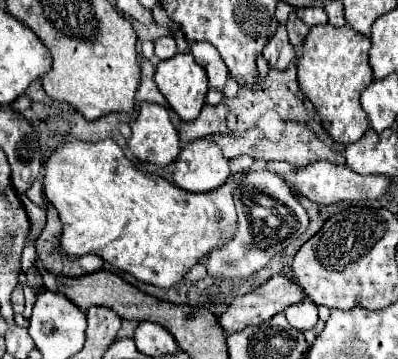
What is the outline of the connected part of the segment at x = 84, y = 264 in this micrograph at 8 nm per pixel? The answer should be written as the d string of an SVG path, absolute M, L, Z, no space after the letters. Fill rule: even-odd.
M47 205L47 225L37 239L37 255L43 261L43 267L57 277L83 277L91 275L99 269L103 269L103 259L97 255L83 255L83 257L69 257L61 251L59 245L59 235L61 235L61 221L57 217L57 211Z

